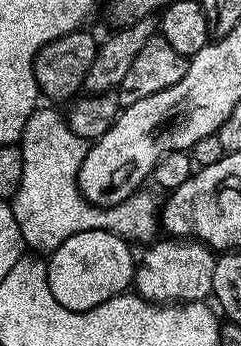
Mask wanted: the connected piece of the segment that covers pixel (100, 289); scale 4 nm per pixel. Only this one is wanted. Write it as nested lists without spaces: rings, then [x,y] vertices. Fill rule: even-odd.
[[[112,231],[76,233],[68,237],[47,259],[49,288],[68,311],[90,311],[103,301],[126,294],[135,279],[134,249]]]

